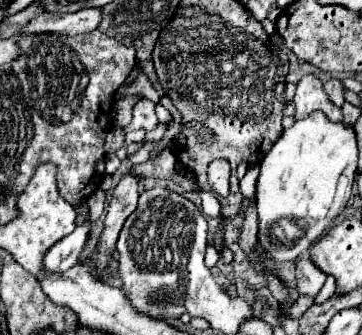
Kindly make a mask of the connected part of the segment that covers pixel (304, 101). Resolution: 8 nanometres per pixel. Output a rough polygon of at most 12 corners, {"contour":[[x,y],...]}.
{"contour":[[316,75],[298,81],[296,119],[320,109],[330,121],[342,121]]}

